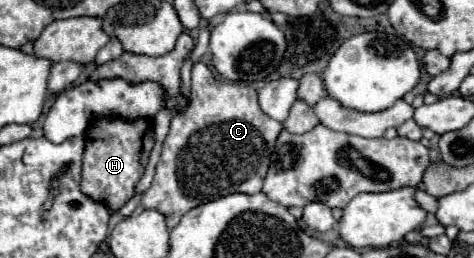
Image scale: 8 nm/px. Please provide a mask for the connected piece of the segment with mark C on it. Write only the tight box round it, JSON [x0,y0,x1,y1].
[134,61,282,227]

